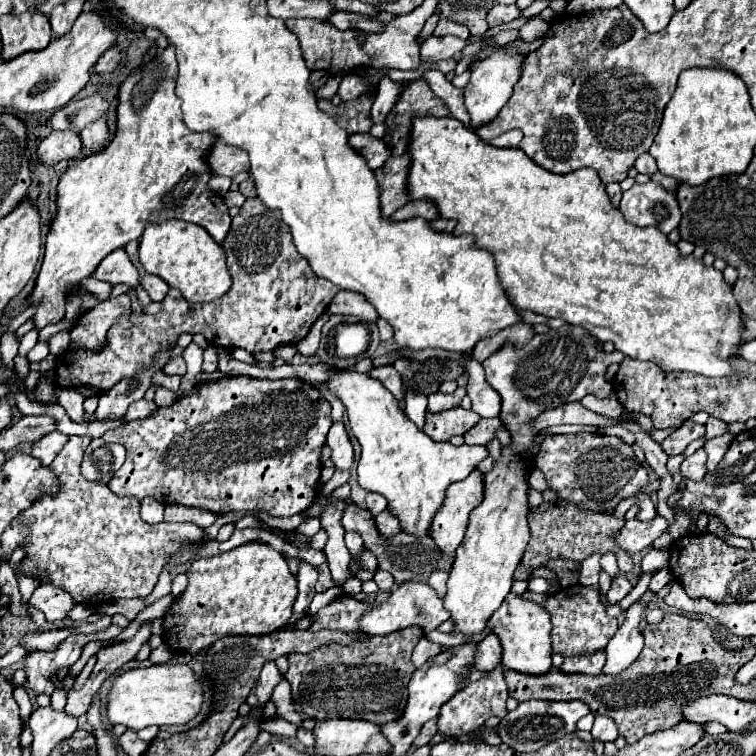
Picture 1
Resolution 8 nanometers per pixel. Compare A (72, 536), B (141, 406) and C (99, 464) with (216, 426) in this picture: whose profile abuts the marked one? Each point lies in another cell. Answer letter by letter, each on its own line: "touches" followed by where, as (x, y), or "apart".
A: touches (121, 496)
B: touches (142, 418)
C: touches (124, 459)

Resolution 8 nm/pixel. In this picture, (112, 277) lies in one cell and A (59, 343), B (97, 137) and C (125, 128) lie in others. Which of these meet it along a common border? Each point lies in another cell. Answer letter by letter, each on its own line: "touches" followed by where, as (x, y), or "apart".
A: apart
B: apart
C: touches (105, 258)

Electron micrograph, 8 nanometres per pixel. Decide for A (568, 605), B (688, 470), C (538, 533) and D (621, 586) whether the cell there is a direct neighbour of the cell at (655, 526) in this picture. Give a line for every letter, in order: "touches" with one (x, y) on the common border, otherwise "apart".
A: apart
B: apart
C: touches (616, 543)
D: apart

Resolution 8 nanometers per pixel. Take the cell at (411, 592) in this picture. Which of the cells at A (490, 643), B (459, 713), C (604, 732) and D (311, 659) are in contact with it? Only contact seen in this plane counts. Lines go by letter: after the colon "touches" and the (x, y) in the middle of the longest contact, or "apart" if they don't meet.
A: apart
B: apart
C: apart
D: touches (396, 631)

